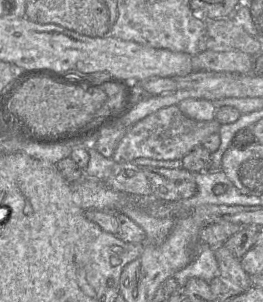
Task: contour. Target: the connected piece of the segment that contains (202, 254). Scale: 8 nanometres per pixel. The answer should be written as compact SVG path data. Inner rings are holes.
M199 240L196 257L186 267L177 271L173 277L180 286L185 286L190 278L196 277L210 282L218 275L219 269L214 248Z

